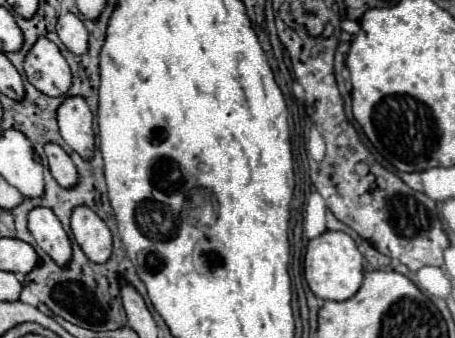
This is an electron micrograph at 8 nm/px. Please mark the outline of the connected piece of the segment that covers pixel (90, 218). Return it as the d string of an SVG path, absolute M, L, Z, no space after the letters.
M78 206L72 212L72 234L90 258L90 262L106 262L112 254L112 234L104 220L86 206Z

